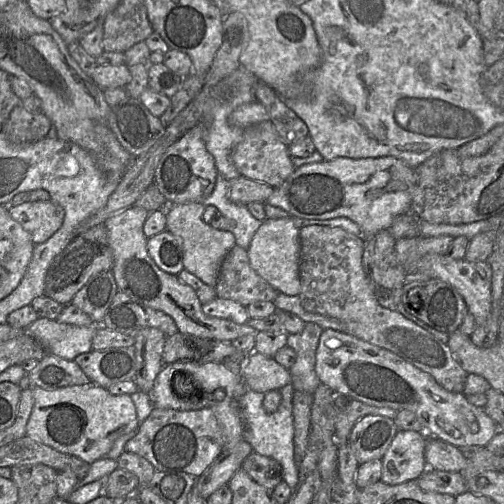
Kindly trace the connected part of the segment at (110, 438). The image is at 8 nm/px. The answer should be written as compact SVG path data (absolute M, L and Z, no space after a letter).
M99 385L67 386L55 390L31 386L31 390L34 405L26 435L90 465L106 457L119 437L139 427L136 408L128 394L113 395Z

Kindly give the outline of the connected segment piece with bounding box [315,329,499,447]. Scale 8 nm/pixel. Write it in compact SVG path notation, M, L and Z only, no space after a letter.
M334 329L323 330L316 351L315 372L322 383L350 399L372 406L414 412L424 426L424 433L428 432L456 447L485 447L499 431L499 425L485 413L484 409L472 405L463 393L447 391L430 374L395 353L345 332Z

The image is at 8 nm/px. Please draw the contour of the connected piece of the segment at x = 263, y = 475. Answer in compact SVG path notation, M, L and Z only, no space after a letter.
M253 451L242 462L241 468L258 484L274 489L283 480L281 464Z

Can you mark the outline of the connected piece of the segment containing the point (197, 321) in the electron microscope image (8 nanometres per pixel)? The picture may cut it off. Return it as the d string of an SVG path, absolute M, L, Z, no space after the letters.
M135 205L119 212L104 222L108 242L113 254L114 276L118 290L143 306L159 310L170 316L178 331L185 335L218 341L233 341L247 334L257 332L247 324L236 324L231 320L206 315L202 310L195 290L181 281L177 275L161 270L147 251L147 237L143 226L150 212Z

